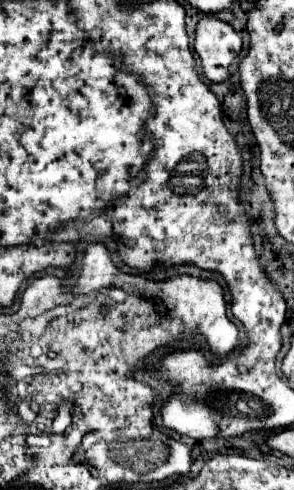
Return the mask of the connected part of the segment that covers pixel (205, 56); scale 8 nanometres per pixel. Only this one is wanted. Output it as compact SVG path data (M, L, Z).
M203 16L197 24L195 52L201 58L205 76L211 82L223 82L229 76L229 66L241 50L241 36L231 24L215 18Z

